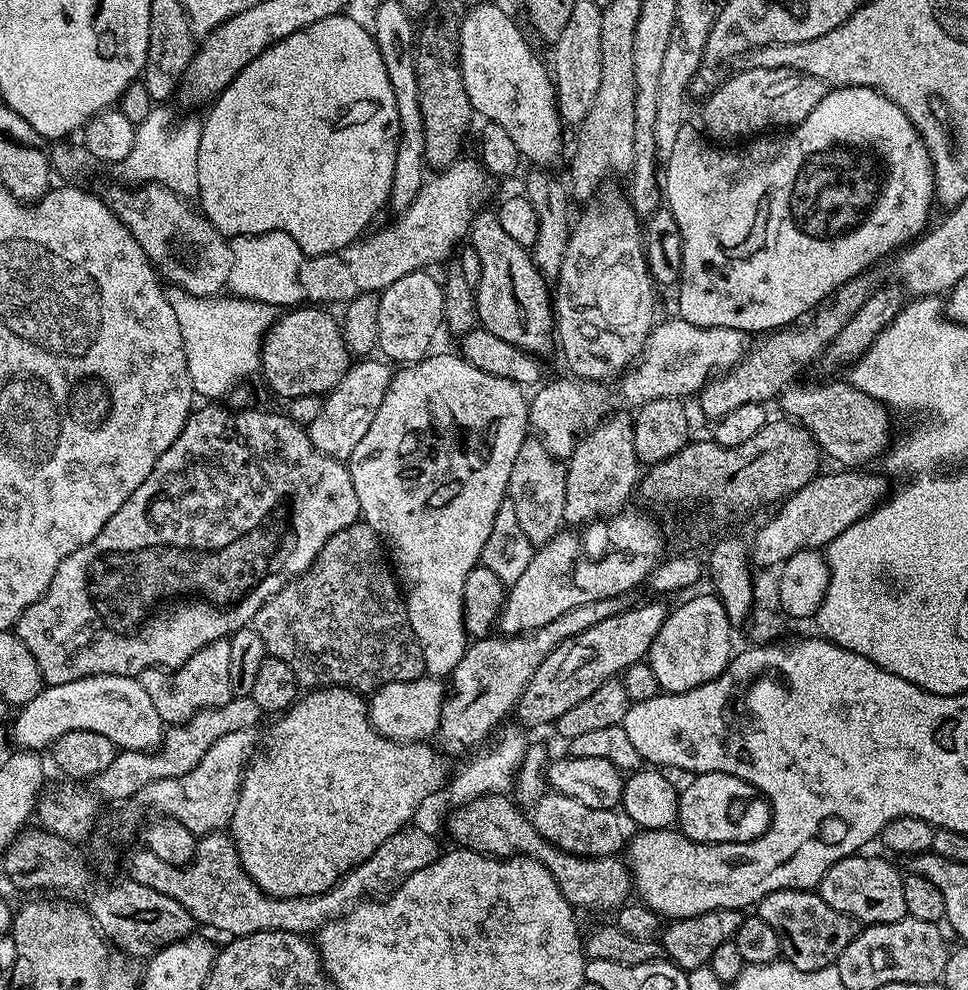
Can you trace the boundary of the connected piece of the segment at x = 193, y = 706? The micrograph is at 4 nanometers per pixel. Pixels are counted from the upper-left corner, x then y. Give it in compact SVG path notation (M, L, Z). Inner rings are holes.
M227 638L210 642L198 654L191 656L181 668L165 670L147 668L138 677L141 686L146 689L154 710L158 710L165 725L179 726L192 719L196 712L207 708L220 708L232 700L230 686L230 642Z

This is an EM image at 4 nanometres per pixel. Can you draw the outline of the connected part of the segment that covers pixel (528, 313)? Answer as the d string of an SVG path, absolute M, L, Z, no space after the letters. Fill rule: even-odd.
M481 210L472 219L470 229L470 247L478 250L478 259L482 262L482 278L474 285L476 297L476 318L479 327L490 330L490 334L498 334L510 346L518 346L533 354L541 354L554 344L554 296L550 291L549 281L540 273L532 260L529 249L518 246L506 230L502 230L502 222L498 222L495 211Z

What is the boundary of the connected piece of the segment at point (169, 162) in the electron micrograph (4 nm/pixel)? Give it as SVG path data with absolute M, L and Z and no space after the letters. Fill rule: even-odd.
M153 106L145 120L136 125L134 146L124 159L125 181L160 184L185 198L200 195L198 186L198 146L202 138L202 120L198 115L184 116L175 124L168 106Z

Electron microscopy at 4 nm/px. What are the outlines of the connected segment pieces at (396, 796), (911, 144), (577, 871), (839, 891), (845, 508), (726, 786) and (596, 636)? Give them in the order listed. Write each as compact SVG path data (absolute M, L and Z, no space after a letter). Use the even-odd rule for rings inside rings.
M318 688L301 695L296 703L279 717L280 720L259 741L250 763L244 769L244 778L240 782L240 793L236 799L230 835L234 846L238 850L240 865L246 874L266 894L278 898L294 898L295 896L317 896L330 890L352 868L357 868L390 834L398 834L398 830L409 827L413 823L412 815L420 808L420 803L427 796L445 787L450 771L444 765L444 760L431 748L428 742L401 742L386 738L378 732L368 719L368 706L365 697L359 691L346 688Z
M862 86L832 88L825 91L822 102L806 114L800 124L783 134L768 134L753 139L741 152L723 152L720 148L711 148L709 141L702 135L699 127L686 126L678 130L678 139L674 142L674 151L666 162L662 172L662 196L666 206L674 214L676 229L682 234L682 274L680 284L679 319L694 326L726 326L742 330L749 334L767 334L795 325L801 318L807 317L817 306L825 303L850 278L869 271L875 260L883 258L887 252L895 253L912 243L929 227L928 215L934 209L934 174L932 173L932 155L920 137L920 131L912 119L890 98L881 92Z
M504 794L494 796L479 796L468 804L453 807L452 817L448 820L448 832L456 839L455 843L462 848L471 848L473 852L483 852L485 856L507 858L509 856L528 856L532 860L542 862L546 870L558 882L558 890L562 890L564 897L577 909L580 908L609 908L615 910L625 903L633 895L632 873L628 871L628 865L619 855L614 856L575 856L542 838L538 830L532 825L531 819L519 812L511 799Z
M857 854L847 856L821 878L818 891L826 902L826 906L834 906L842 914L852 917L861 925L889 924L898 922L908 916L906 910L906 897L902 886L904 876L888 860L883 860L880 856L864 856L868 854Z
M836 470L840 472L828 472L818 474L806 486L802 486L802 490L798 490L794 495L789 496L775 509L776 516L772 516L760 529L756 532L756 537L750 540L750 560L757 569L772 568L780 566L785 560L791 558L792 555L798 554L799 551L808 549L823 549L834 538L838 538L838 534L842 534L842 530L850 530L850 526L854 526L854 522L858 522L862 517L868 516L875 508L885 503L886 497L889 495L890 487L883 480L883 475L875 476L874 473L868 472L872 470Z
M701 772L691 777L685 788L679 789L680 801L676 824L683 839L692 840L698 846L706 844L745 844L759 838L772 824L772 806L765 796L756 791L753 784L725 772Z
M644 604L641 608L625 607L618 614L590 626L590 630L582 630L574 638L559 644L555 650L534 670L534 678L526 686L516 703L514 716L524 726L528 724L551 725L566 710L578 706L578 702L586 702L598 686L606 681L619 677L631 664L641 663L651 649L651 643L661 630L669 609L660 604Z

